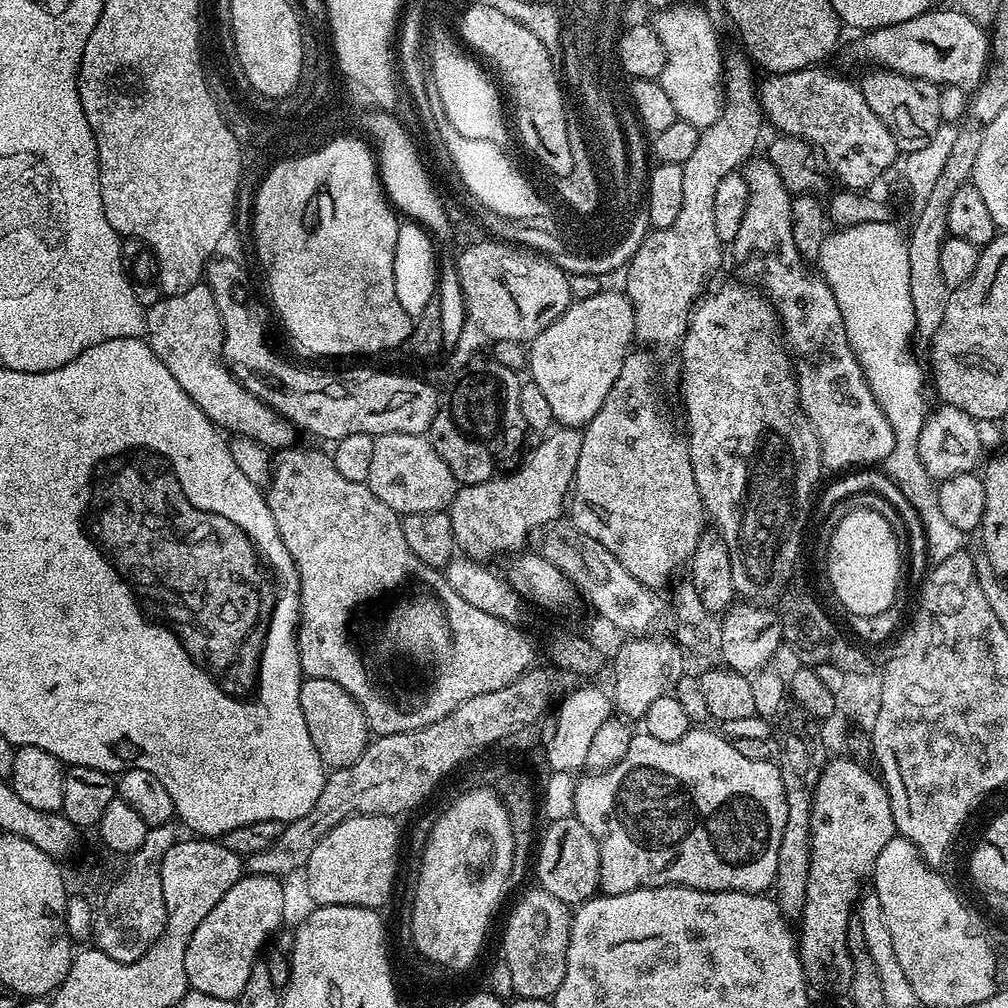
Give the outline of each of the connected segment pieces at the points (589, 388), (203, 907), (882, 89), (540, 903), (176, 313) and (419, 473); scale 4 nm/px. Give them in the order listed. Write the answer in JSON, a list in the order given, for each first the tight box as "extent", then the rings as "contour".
[{"extent":[526,290,636,429],"contour":[[[601,290],[590,298],[577,300],[564,311],[562,318],[558,318],[542,334],[538,334],[527,345],[528,363],[526,372],[529,372],[531,383],[542,390],[546,402],[552,411],[552,419],[557,425],[565,428],[583,429],[598,414],[602,402],[606,402],[606,394],[610,394],[610,386],[614,386],[614,378],[618,378],[618,370],[622,370],[626,350],[634,344],[636,319],[632,303],[623,291],[608,292]]]},{"extent":[156,836,244,944],"contour":[[[197,836],[188,839],[192,840],[177,840],[162,860],[160,877],[167,918],[156,938],[159,944],[164,944],[168,936],[180,936],[180,932],[184,932],[184,941],[188,943],[198,923],[210,914],[222,895],[244,874],[243,859],[233,851],[226,850],[222,842]]]},{"extent":[858,66,942,154],"contour":[[[876,66],[868,71],[872,72],[858,80],[860,93],[866,98],[866,106],[870,106],[870,110],[882,118],[886,130],[890,130],[897,149],[907,154],[929,145],[942,123],[938,110],[940,88],[928,80],[894,72],[890,68]]]},{"extent":[502,886,572,1000],"contour":[[[539,886],[533,887],[533,892],[528,892],[516,905],[512,908],[512,913],[508,916],[508,925],[504,928],[504,952],[502,959],[506,962],[506,966],[510,966],[510,975],[514,982],[514,993],[520,998],[534,998],[535,1000],[546,1000],[555,996],[558,986],[562,986],[562,978],[566,978],[566,950],[570,942],[570,930],[572,929],[572,912],[569,905],[558,902],[558,898],[554,898],[554,894],[550,894],[546,889]]]},{"extent":[146,283,297,450],"contour":[[[207,283],[196,284],[190,290],[186,290],[186,294],[164,296],[154,307],[147,309],[146,339],[154,350],[154,354],[162,362],[162,366],[166,366],[166,370],[170,370],[170,374],[174,374],[178,386],[182,386],[182,390],[186,390],[186,394],[190,394],[192,401],[212,419],[217,428],[224,430],[228,427],[229,433],[245,436],[268,450],[273,450],[272,448],[283,450],[291,448],[297,443],[297,429],[293,428],[268,404],[263,404],[257,396],[247,392],[224,364],[222,355],[224,323],[220,317],[218,306],[214,302],[212,289],[208,287]]]},{"extent":[366,434,458,517],"contour":[[[386,434],[375,437],[374,459],[366,481],[372,493],[401,517],[423,512],[443,512],[456,497],[458,481],[446,462],[434,450],[427,435]]]}]

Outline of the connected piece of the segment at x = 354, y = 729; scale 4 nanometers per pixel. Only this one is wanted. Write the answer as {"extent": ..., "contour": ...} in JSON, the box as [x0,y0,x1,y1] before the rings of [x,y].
{"extent":[300,679,370,769],"contour":[[[305,679],[300,685],[300,705],[302,718],[306,718],[306,730],[310,730],[310,742],[314,742],[314,750],[329,769],[350,766],[368,747],[370,733],[364,711],[338,682]]]}

